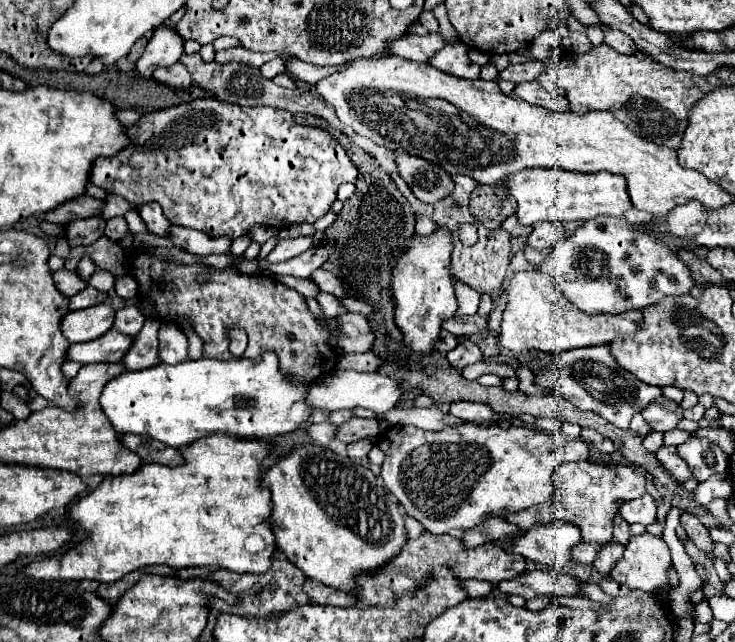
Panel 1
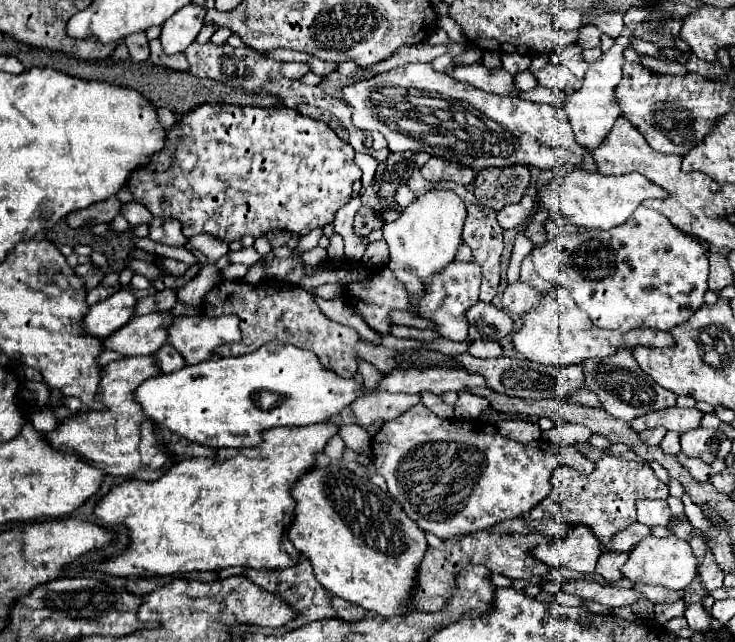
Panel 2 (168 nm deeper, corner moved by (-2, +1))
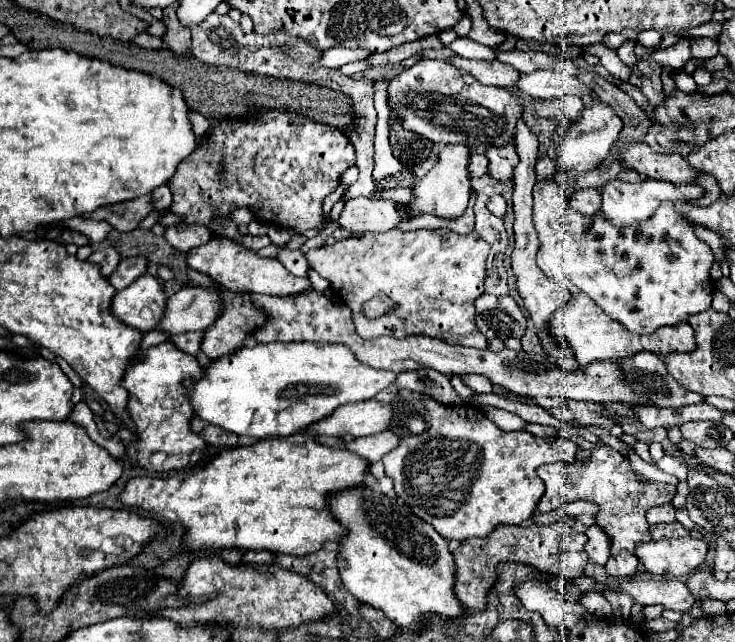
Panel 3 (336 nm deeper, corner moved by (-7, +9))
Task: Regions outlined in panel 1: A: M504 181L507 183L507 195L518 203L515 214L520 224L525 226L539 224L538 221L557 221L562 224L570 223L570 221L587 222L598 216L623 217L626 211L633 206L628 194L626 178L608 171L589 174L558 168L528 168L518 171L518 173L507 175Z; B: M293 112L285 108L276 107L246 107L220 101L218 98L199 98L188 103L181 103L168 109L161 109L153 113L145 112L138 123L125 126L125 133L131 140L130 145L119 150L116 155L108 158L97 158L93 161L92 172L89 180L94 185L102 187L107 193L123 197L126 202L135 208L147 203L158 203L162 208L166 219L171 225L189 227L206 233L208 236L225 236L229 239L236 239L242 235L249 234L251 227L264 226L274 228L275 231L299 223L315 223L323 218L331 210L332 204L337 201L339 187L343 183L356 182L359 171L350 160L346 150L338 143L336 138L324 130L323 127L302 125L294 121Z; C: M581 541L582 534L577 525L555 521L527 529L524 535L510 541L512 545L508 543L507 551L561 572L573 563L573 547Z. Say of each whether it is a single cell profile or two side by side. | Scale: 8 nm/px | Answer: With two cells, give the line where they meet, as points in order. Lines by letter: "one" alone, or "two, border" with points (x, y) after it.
A: one
B: one
C: one

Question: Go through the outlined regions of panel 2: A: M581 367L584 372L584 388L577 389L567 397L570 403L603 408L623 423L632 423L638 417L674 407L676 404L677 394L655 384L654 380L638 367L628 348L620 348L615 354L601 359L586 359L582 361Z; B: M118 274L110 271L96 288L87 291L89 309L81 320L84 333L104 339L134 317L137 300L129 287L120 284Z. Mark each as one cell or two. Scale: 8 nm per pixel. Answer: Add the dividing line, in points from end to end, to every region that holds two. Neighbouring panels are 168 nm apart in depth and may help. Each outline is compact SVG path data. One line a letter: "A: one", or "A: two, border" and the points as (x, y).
A: two, border (584, 388), (589, 389), (597, 397), (602, 407)
B: two, border (122, 287), (105, 297), (88, 306)

